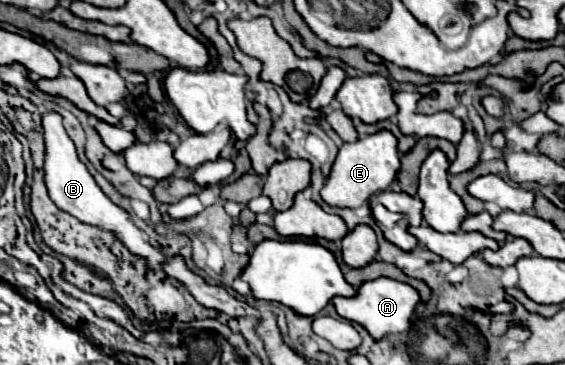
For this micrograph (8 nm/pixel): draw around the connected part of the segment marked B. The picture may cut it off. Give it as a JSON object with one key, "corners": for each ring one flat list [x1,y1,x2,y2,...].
{"corners":[[44,112,42,126,44,126,44,138,46,138,46,188,48,188,52,202,60,210,76,216,80,222,112,232,130,250,130,254,146,260,148,270,154,270,154,272,162,270,166,256,158,248,150,246,150,242,146,240,146,234,138,226,134,226,130,216,122,208,112,204,108,200,108,196,98,188,98,184,94,182,94,178,86,170,86,166,78,160,74,142,68,138,68,134,62,126,62,118,54,112]]}

